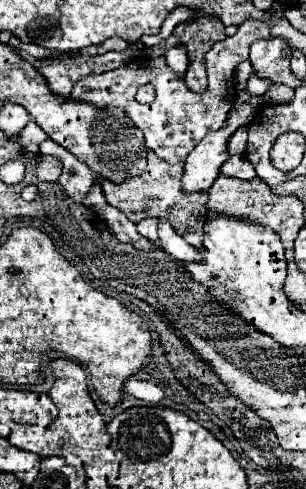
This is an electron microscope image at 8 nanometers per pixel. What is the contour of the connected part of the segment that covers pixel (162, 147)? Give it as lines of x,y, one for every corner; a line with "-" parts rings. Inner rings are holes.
249,18
247,22
239,26
239,32
235,36
229,36
223,42
217,42
205,54
205,70
209,76
209,86
201,94
191,92
185,86
185,76
175,74
171,68
167,68
165,56
159,56
159,58
141,56
141,58
131,60
127,66
121,66
119,70
111,70
107,74
97,74
97,76
79,80
71,96
75,100
91,102
99,108
123,106
127,110
127,116
135,122
135,126
143,130
147,146
161,160
171,158
171,164
185,162
187,152
191,152
207,136
207,132
221,128
221,124
227,120
227,114
233,104
233,96
237,94
235,84
233,84
233,70
243,60
249,58
249,46
255,40
269,38
269,32
271,32
271,24
-
143,84
151,84
157,90
157,94
163,94
163,98
155,98
155,102
143,104
143,106
135,102
135,92

